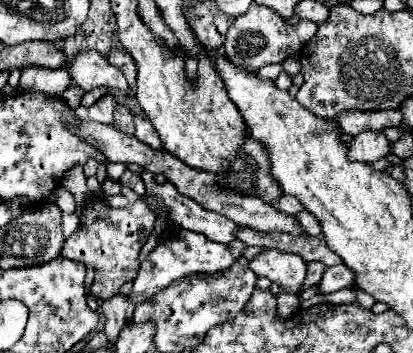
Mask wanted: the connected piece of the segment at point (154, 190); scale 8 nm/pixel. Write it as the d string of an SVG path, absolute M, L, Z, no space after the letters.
M143 171L141 177L143 177L147 194L154 194L163 199L167 217L179 227L199 231L219 243L227 243L235 239L233 231L237 229L237 225L233 221L227 221L227 217L221 217L217 213L203 209L201 205L195 205L193 199L183 197L168 181L158 184L153 174L148 171Z

